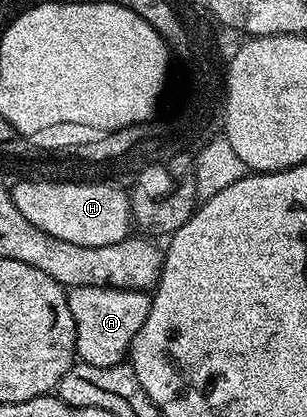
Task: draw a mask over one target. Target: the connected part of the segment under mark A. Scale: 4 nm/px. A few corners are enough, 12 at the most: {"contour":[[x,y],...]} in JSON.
{"contour":[[72,287],[78,362],[128,358],[151,295]]}

